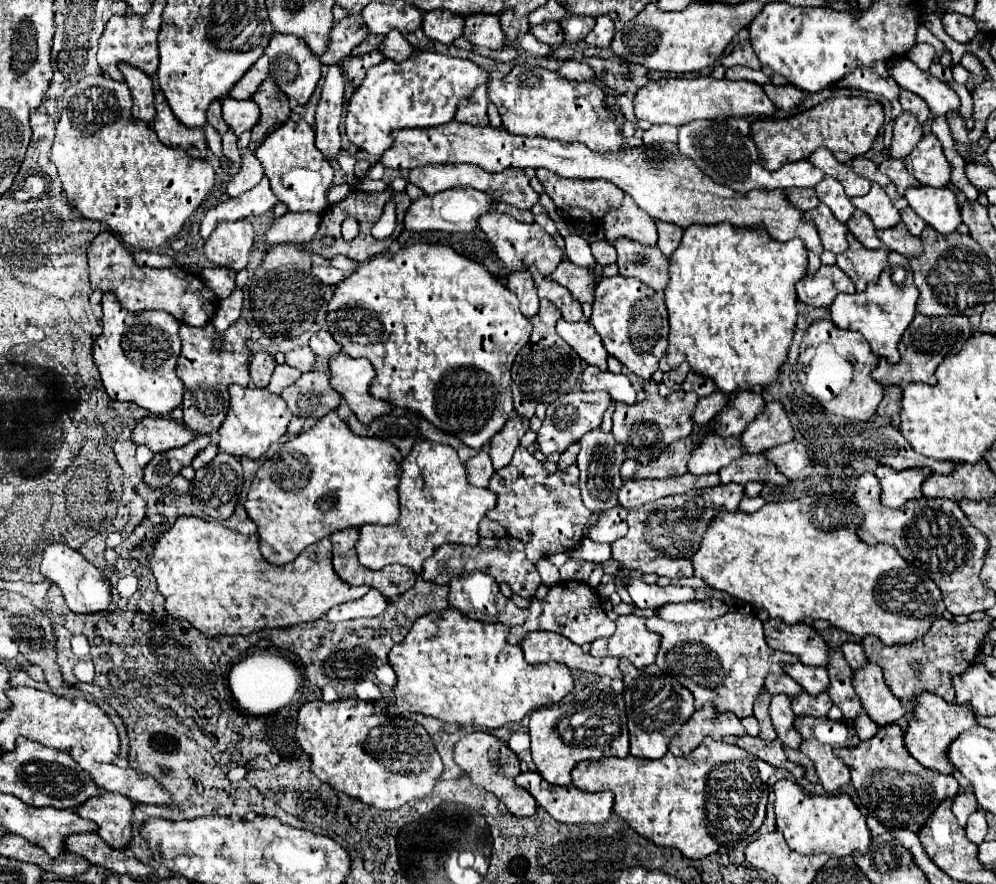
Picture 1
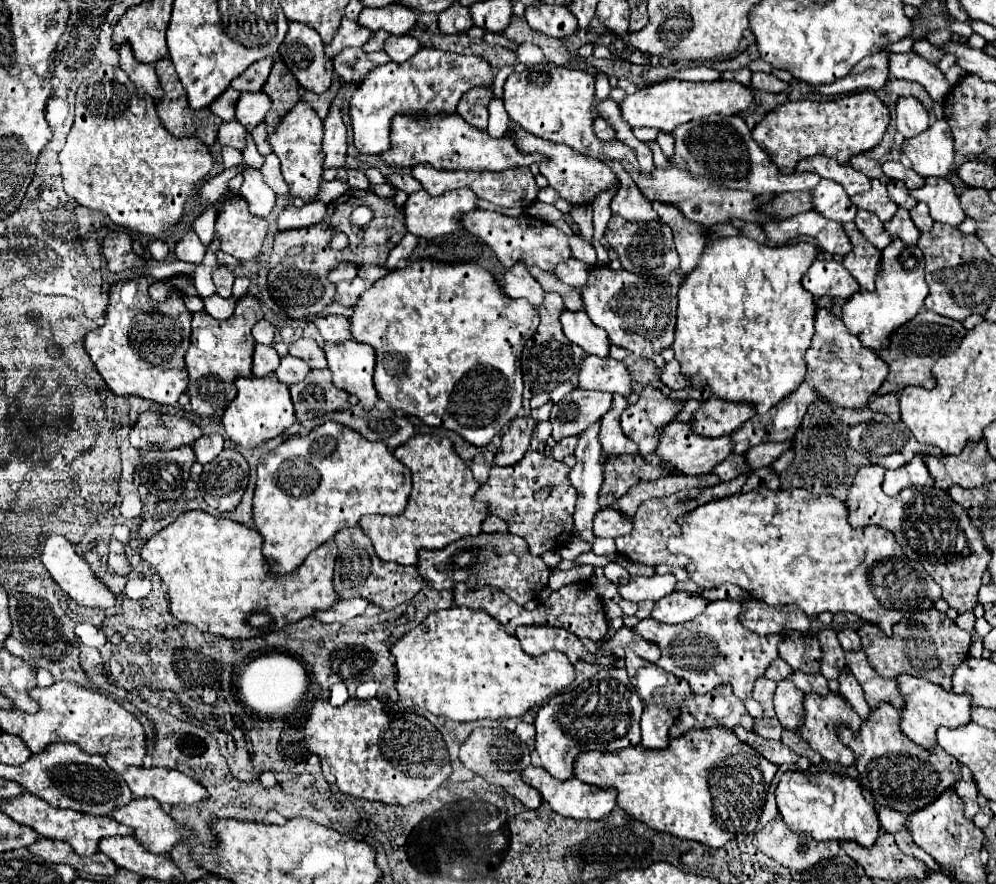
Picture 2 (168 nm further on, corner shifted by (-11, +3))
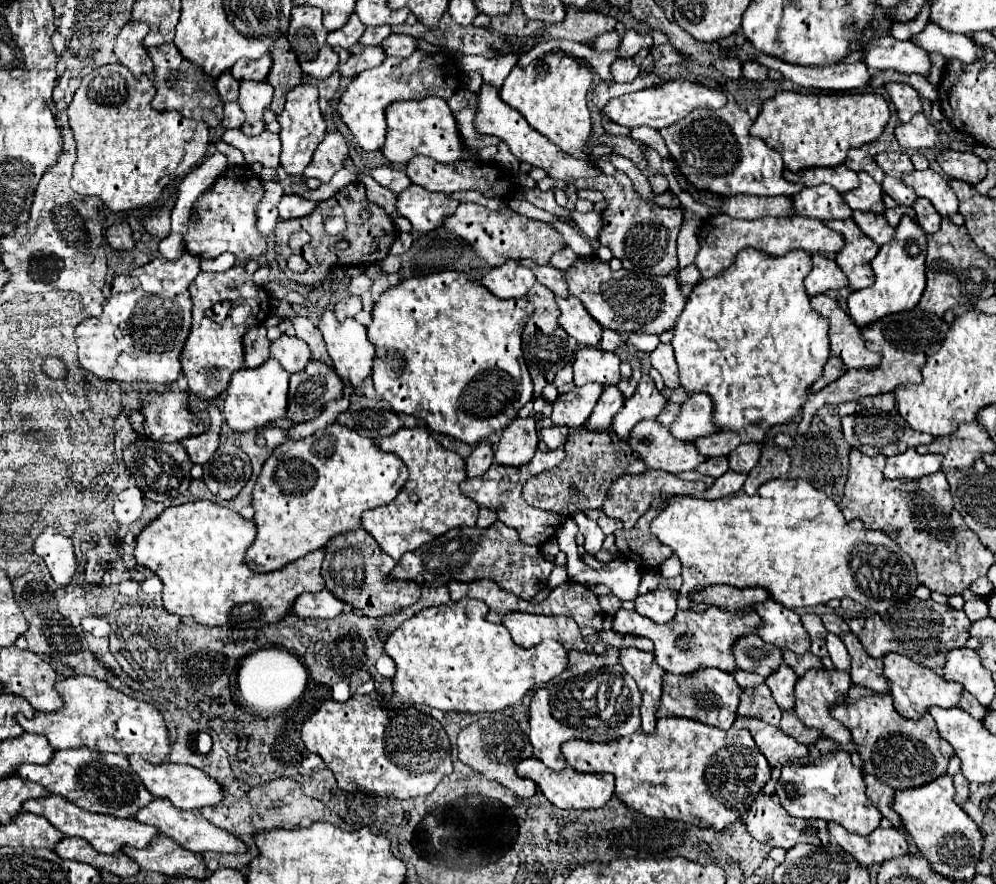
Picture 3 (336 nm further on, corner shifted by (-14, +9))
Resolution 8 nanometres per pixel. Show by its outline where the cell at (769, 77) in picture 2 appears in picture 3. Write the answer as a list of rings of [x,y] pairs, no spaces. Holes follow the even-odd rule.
[[[746,61],[742,65],[742,77],[752,79],[752,81],[764,81],[766,79],[766,67],[758,65],[758,63],[752,63],[752,61]]]

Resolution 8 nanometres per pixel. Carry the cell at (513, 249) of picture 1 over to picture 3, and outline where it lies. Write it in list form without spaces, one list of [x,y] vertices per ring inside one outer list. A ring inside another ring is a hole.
[[[460,203],[456,213],[446,219],[444,229],[462,237],[490,267],[498,267],[508,259],[532,259],[536,265],[546,265],[552,253],[566,247],[562,235],[544,221],[522,217],[512,209],[488,211],[486,207],[476,203]]]

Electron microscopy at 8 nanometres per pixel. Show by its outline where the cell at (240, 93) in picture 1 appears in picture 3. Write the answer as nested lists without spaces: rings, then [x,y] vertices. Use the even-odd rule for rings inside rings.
[[[264,55],[260,59],[240,59],[232,69],[232,77],[236,81],[264,81],[268,71],[270,71],[270,55]]]

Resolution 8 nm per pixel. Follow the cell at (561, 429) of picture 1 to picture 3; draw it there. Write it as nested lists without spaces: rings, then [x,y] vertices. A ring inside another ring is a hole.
[[[588,383],[574,387],[570,393],[558,395],[558,399],[552,403],[552,423],[564,427],[582,427],[602,395],[602,389],[604,387],[598,383]]]

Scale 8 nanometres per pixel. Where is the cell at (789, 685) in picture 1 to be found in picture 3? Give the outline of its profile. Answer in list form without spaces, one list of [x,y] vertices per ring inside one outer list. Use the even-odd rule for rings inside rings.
[[[756,633],[742,635],[742,639],[734,643],[734,657],[738,659],[740,669],[750,669],[762,677],[774,673],[782,663],[780,649],[762,641]]]

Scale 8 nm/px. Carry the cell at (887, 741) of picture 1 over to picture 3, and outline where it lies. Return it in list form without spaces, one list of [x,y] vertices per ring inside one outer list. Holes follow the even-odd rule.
[[[852,685],[846,699],[842,701],[842,705],[832,705],[830,713],[832,713],[832,717],[842,721],[850,729],[852,741],[864,761],[864,771],[872,773],[874,777],[878,777],[892,789],[910,789],[910,787],[920,787],[920,785],[934,781],[936,777],[946,773],[948,759],[954,755],[952,747],[938,735],[936,723],[934,723],[934,719],[930,719],[930,715],[924,715],[922,719],[906,719],[906,717],[898,715],[898,711],[892,705],[892,697],[888,693],[874,693],[866,687]]]

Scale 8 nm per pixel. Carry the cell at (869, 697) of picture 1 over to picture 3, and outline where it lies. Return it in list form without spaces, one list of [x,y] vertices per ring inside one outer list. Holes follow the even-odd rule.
[[[854,633],[840,635],[840,639],[844,641],[844,645],[850,653],[850,659],[852,659],[852,667],[850,667],[852,683],[860,685],[860,687],[868,687],[878,693],[888,693],[890,687],[882,675],[882,659],[870,657]]]

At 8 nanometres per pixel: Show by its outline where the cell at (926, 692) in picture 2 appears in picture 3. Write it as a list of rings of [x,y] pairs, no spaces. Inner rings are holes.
[[[898,653],[886,655],[882,661],[884,661],[884,677],[890,683],[890,695],[892,695],[894,707],[898,709],[900,715],[906,715],[908,719],[918,719],[928,711],[930,705],[956,707],[960,703],[960,693],[962,693],[962,685],[960,683],[944,681],[932,669],[922,667],[922,665],[910,661],[904,655],[898,655]]]

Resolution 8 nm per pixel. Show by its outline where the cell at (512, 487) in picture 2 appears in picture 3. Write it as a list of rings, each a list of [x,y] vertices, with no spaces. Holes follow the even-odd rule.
[[[554,449],[554,451],[548,451],[548,453],[536,451],[534,459],[530,463],[522,465],[522,467],[504,467],[504,465],[492,463],[490,469],[484,475],[468,477],[466,481],[462,481],[460,483],[460,491],[466,497],[470,497],[472,501],[480,503],[482,507],[490,507],[492,511],[496,511],[496,515],[498,515],[498,519],[502,523],[506,523],[508,527],[518,531],[522,543],[526,543],[526,545],[542,545],[542,543],[546,543],[548,539],[552,539],[556,535],[558,527],[566,521],[566,517],[560,515],[560,513],[550,513],[550,511],[540,511],[536,507],[530,507],[522,499],[522,487],[536,473],[552,469],[552,467],[556,467],[562,461],[564,461],[564,451],[562,449]]]

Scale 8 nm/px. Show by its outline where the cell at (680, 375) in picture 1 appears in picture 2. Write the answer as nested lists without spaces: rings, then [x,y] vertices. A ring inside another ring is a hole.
[[[669,361],[665,369],[661,369],[661,379],[671,389],[685,389],[691,385],[691,381],[687,381],[687,375],[681,373],[677,361]]]

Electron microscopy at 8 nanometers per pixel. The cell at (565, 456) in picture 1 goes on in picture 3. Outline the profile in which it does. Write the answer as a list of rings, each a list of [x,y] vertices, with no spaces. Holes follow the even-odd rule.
[[[552,425],[548,429],[542,429],[540,435],[542,435],[542,441],[548,445],[548,449],[558,449],[564,445],[564,441],[568,437],[568,427]]]

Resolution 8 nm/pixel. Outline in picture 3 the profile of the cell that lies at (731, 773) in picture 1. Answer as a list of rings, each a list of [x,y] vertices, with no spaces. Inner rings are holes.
[[[682,717],[658,719],[654,735],[636,731],[632,735],[606,743],[572,739],[562,745],[562,755],[566,763],[576,771],[612,773],[616,777],[616,797],[638,813],[654,819],[674,819],[700,827],[714,827],[716,831],[722,831],[736,819],[740,819],[740,815],[750,809],[754,797],[770,779],[770,765],[766,763],[764,755],[758,751],[752,735],[746,729],[732,727],[728,731],[722,731]]]

